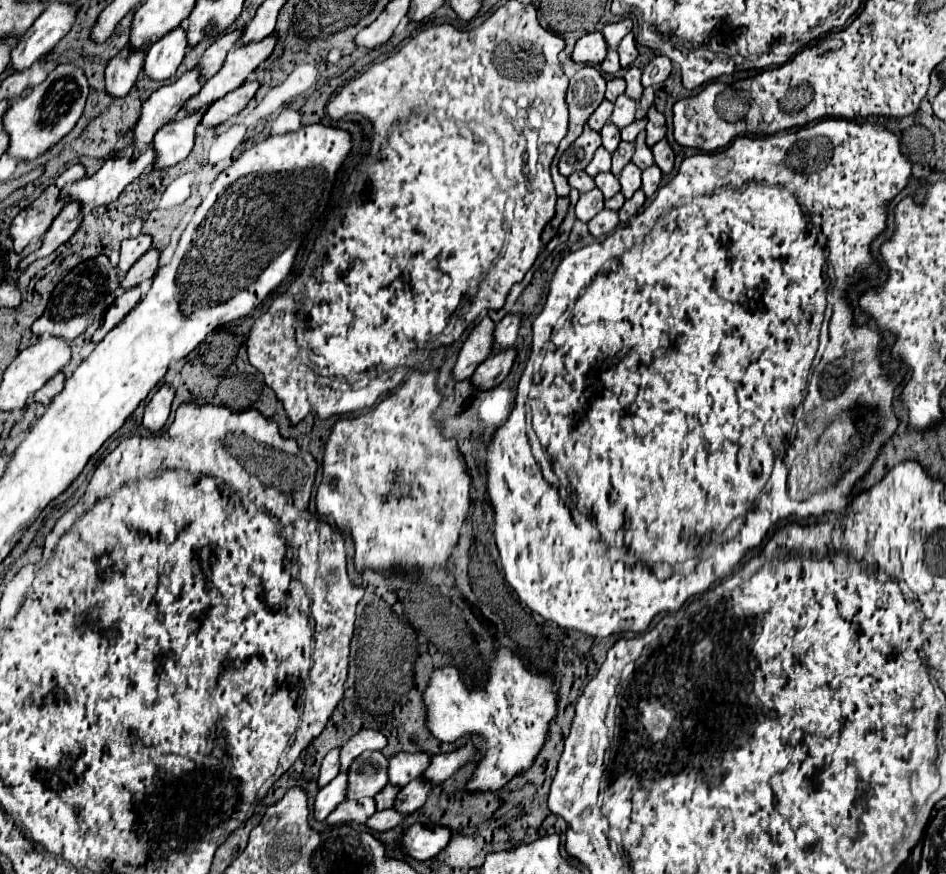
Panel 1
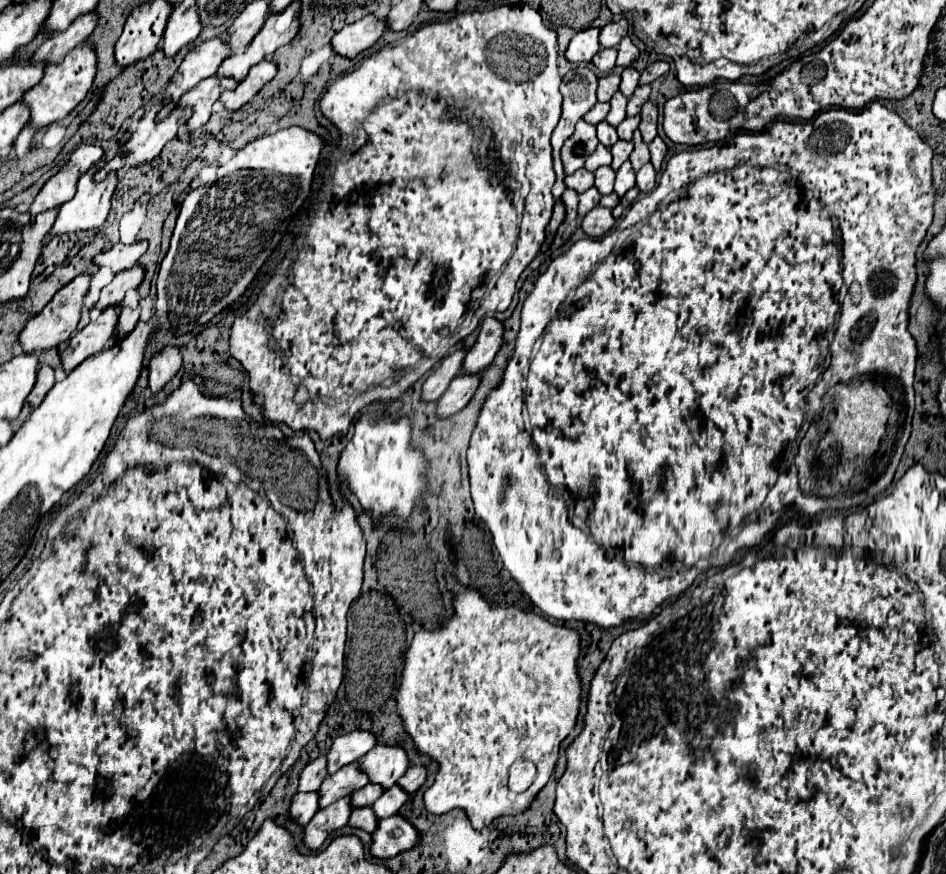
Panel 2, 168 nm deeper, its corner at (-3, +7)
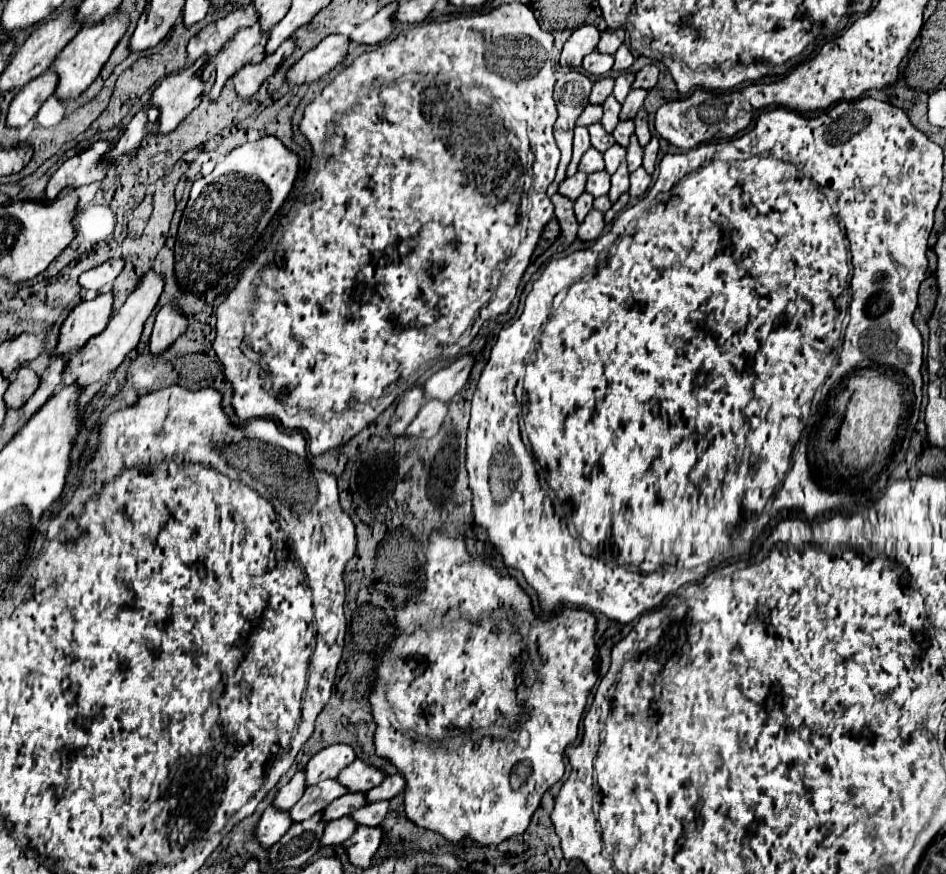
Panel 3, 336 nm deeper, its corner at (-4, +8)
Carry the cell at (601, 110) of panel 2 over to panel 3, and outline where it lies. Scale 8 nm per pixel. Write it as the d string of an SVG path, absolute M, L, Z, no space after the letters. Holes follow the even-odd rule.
M589 104L589 106L585 106L583 114L579 116L577 126L591 126L591 124L595 124L595 122L599 122L599 120L601 120L601 106Z

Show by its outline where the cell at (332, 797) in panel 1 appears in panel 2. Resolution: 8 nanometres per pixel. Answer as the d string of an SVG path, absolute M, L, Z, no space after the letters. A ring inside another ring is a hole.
M316 791L312 793L298 793L298 797L292 799L292 807L290 807L290 815L300 823L300 825L308 825L308 821L318 813L318 801L320 795Z

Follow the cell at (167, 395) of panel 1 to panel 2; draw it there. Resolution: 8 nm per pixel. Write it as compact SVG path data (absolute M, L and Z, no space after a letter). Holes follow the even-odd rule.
M164 349L150 361L150 391L156 395L164 389L168 381L174 379L174 375L182 367L182 357L178 349Z

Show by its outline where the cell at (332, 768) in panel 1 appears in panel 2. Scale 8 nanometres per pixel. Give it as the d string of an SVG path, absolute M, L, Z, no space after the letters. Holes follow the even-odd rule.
M322 755L322 757L314 759L312 763L308 763L306 769L300 773L300 787L298 787L298 791L318 791L322 781L324 781L324 777L328 775L326 763L328 763L326 755Z

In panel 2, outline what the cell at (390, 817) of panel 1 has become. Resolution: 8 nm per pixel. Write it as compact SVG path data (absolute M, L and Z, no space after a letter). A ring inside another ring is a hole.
M358 807L358 809L352 811L352 817L350 817L348 825L360 827L360 829L364 829L364 831L368 831L368 833L374 833L376 827L378 827L378 821L380 821L380 819L378 819L376 813L372 811L372 807Z

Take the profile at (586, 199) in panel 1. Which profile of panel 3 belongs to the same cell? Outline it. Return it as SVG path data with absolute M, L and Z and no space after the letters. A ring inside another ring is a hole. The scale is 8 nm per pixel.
M583 192L577 200L575 200L575 216L577 216L577 222L581 224L583 222L583 218L587 216L587 212L593 208L593 198L587 194L587 192Z

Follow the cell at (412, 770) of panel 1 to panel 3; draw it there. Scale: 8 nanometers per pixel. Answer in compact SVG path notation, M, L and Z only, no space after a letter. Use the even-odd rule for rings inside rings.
M363 760L351 762L347 768L343 768L337 776L337 782L347 788L347 792L367 792L369 788L381 784L383 772L365 764Z

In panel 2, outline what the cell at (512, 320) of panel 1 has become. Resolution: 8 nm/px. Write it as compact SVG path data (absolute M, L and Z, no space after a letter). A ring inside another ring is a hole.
M488 317L482 325L480 325L480 335L474 343L474 347L470 349L468 357L464 359L464 369L462 373L478 373L482 369L486 369L494 355L498 353L498 349L502 347L502 337L504 337L504 325L502 321Z

